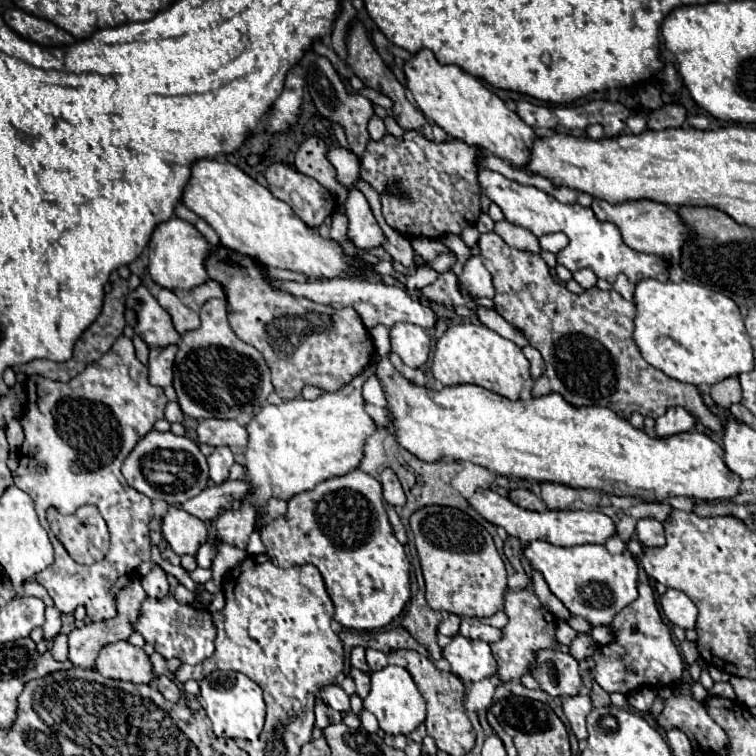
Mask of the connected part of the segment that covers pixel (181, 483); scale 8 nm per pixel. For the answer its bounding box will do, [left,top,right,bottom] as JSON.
[122,429,210,501]

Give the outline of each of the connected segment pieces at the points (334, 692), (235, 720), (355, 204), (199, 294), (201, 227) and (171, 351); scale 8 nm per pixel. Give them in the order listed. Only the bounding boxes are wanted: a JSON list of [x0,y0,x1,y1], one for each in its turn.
[[320,685,350,713],[200,671,264,741],[346,191,386,249],[188,279,226,307],[196,219,220,245],[150,345,178,387]]

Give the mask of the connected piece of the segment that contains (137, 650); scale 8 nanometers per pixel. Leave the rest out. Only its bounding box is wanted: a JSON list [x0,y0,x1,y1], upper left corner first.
[96,641,152,683]

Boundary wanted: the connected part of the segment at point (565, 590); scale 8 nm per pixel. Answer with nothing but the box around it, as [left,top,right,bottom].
[524,541,638,627]

